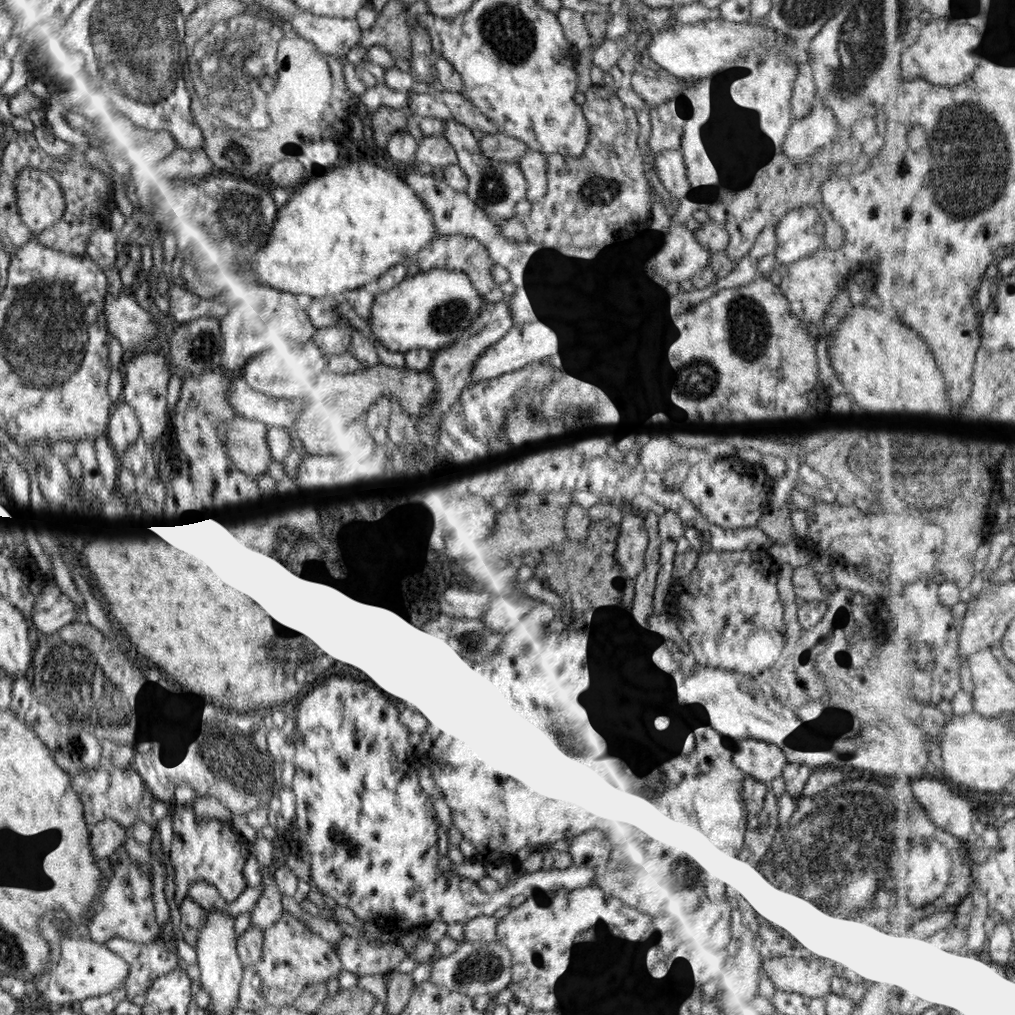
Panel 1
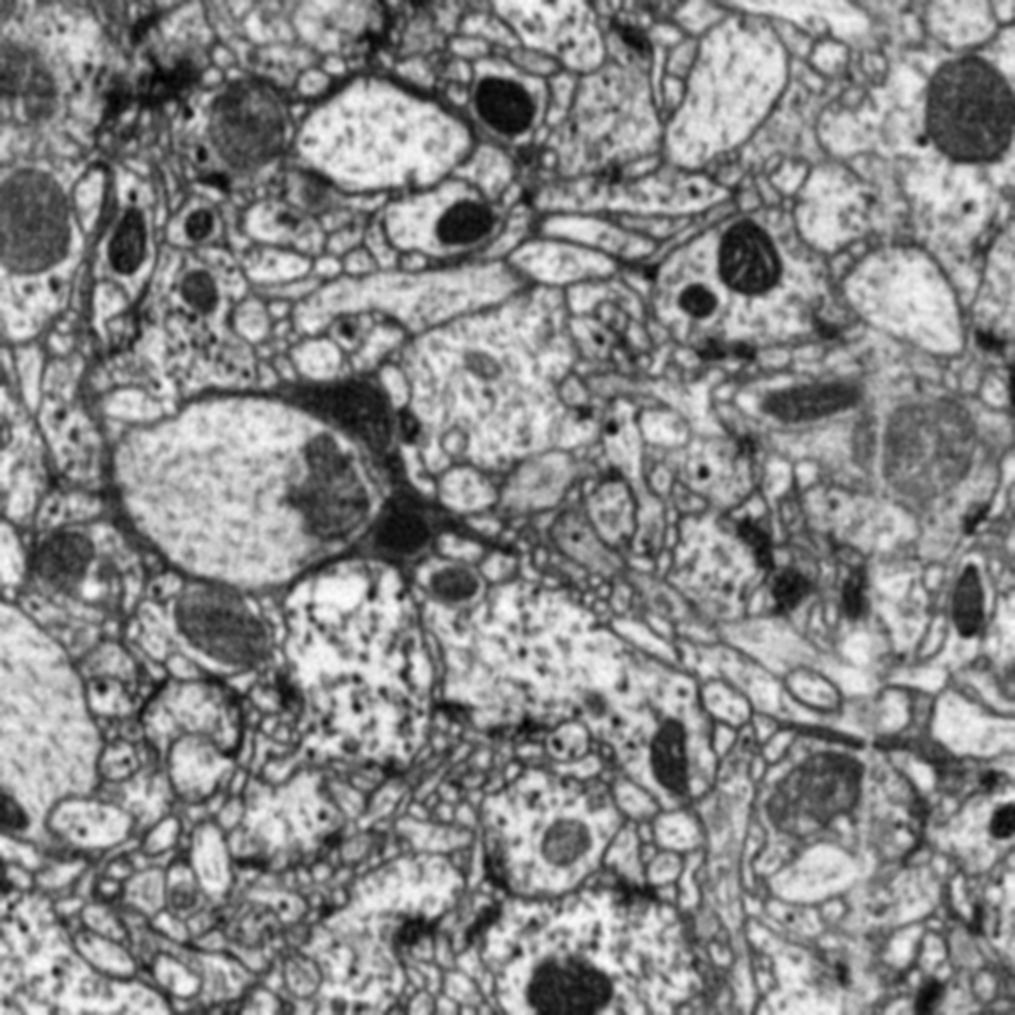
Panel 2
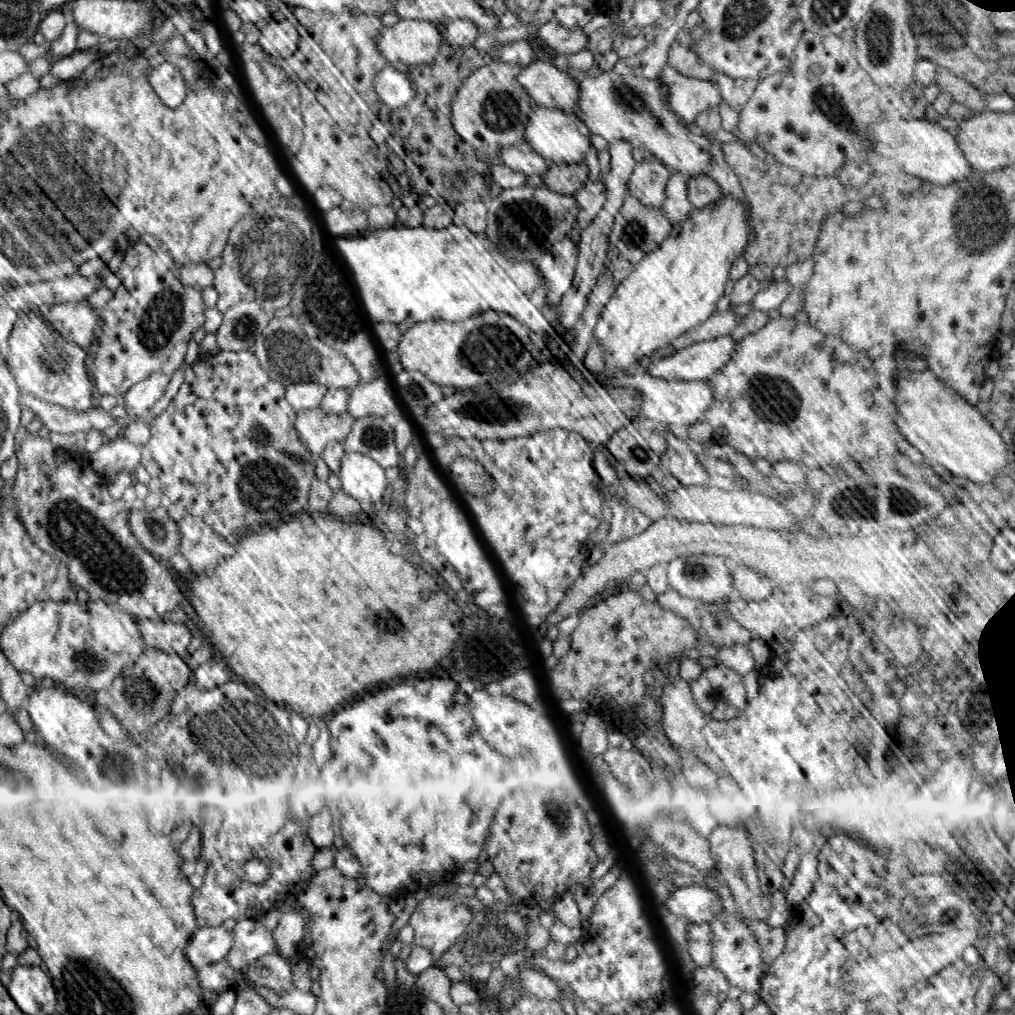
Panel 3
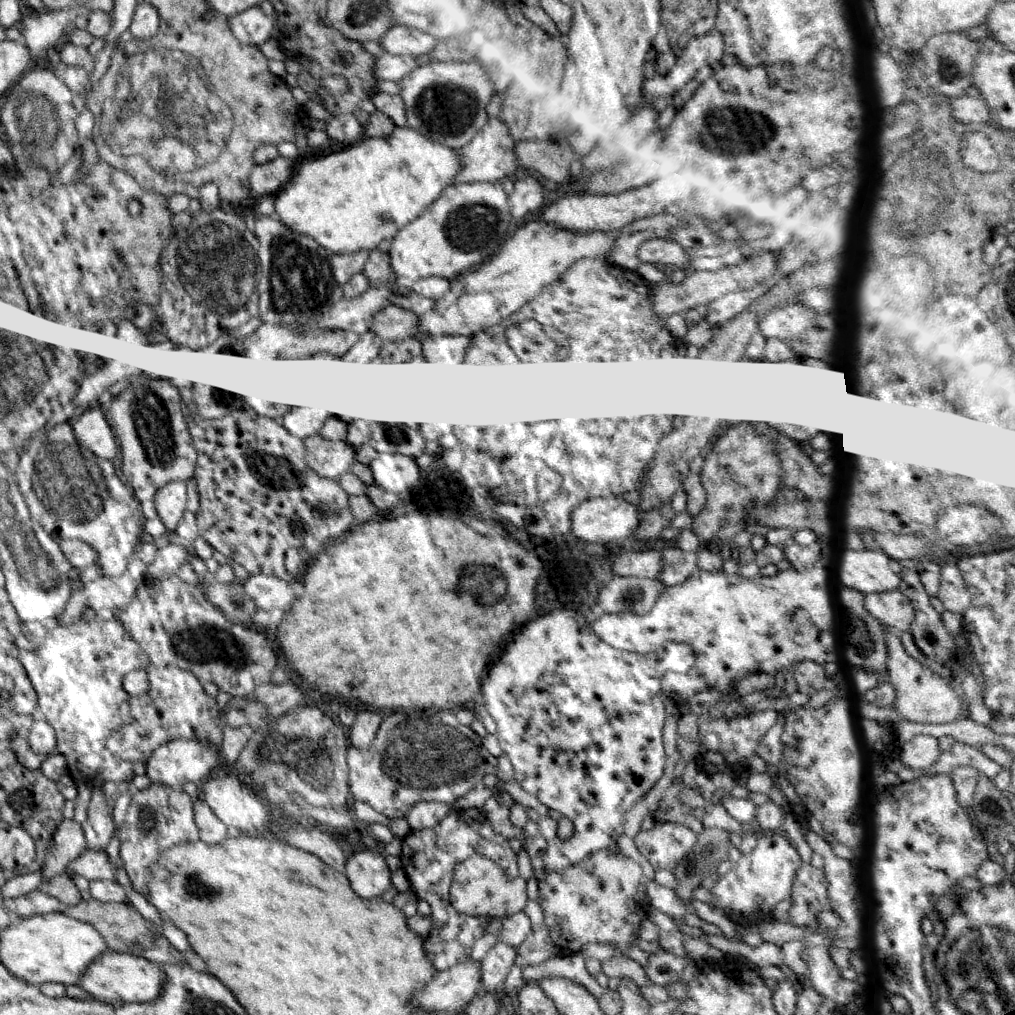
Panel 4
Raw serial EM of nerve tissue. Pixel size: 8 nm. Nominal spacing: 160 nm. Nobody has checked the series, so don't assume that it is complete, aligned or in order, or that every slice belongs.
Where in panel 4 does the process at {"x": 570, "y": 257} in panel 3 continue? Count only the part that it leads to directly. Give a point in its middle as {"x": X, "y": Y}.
{"x": 491, "y": 157}

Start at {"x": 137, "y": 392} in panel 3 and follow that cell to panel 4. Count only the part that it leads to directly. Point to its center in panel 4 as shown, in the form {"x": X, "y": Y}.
{"x": 170, "y": 502}

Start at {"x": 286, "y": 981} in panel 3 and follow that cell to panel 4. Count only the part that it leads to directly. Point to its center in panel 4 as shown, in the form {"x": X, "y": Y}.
{"x": 538, "y": 949}

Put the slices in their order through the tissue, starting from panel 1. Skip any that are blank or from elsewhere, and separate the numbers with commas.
1, 2, 4, 3

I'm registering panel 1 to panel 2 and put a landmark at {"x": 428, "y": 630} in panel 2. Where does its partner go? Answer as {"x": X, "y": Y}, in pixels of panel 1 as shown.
{"x": 435, "y": 755}

